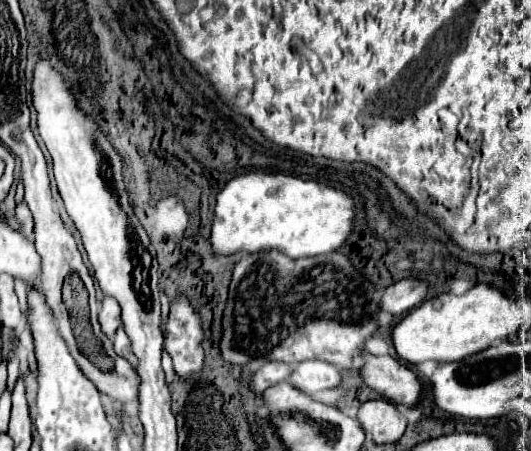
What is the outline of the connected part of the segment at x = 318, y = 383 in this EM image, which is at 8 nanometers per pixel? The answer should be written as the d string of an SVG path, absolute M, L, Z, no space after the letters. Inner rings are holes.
M299 362L291 370L289 382L305 394L315 394L319 390L335 388L341 382L341 372L329 362Z

